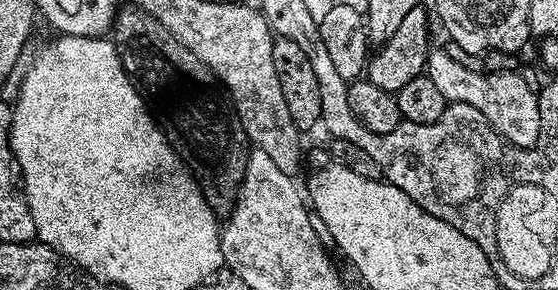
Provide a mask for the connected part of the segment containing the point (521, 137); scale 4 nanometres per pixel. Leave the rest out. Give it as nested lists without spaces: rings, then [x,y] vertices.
[[[444,49],[430,51],[426,56],[424,74],[444,93],[447,103],[472,105],[480,109],[486,120],[507,143],[517,147],[532,147],[540,137],[540,105],[535,88],[530,88],[520,76],[508,71],[473,71],[464,69],[460,61],[448,57]]]

